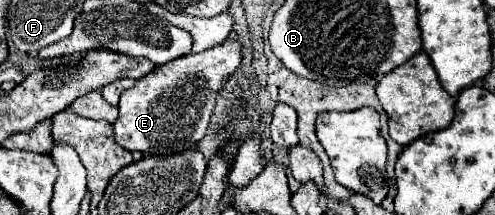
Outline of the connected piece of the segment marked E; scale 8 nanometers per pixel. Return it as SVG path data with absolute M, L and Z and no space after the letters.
M229 34L229 38L215 48L157 66L147 78L143 76L133 88L121 94L119 118L113 124L115 142L129 152L141 152L145 156L173 156L195 148L207 132L215 96L239 64L241 46L235 34Z

